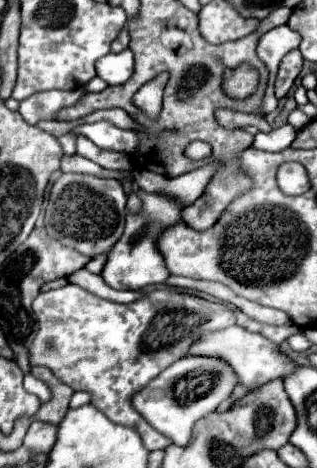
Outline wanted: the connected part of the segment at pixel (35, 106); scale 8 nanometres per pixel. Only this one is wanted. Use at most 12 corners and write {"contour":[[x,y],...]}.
{"contour":[[84,88],[36,92],[20,102],[28,124],[54,120],[64,106],[76,104]]}

